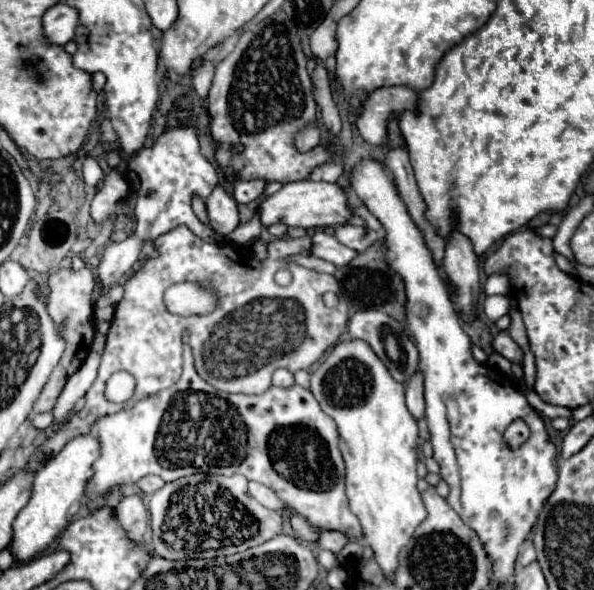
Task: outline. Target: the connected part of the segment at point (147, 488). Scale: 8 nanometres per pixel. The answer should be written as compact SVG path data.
M147 475L147 477L139 479L137 485L139 485L139 489L145 491L145 493L155 493L157 489L161 489L161 487L165 485L165 481L159 479L159 477L155 477L155 475Z

